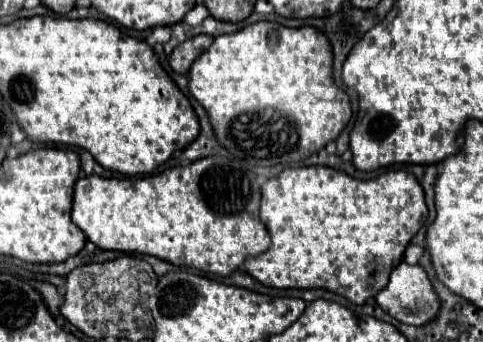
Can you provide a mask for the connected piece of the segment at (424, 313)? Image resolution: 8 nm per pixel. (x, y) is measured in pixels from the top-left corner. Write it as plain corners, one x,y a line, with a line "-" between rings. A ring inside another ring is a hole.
400,262
396,270
392,270
390,274
390,282
384,290
378,292
376,296
376,302
380,304
380,308
384,312
388,312
392,318
396,318
398,322
404,322
404,324
412,324
412,326
424,326
428,322
432,322
438,312
440,312
440,300
438,300
438,294
434,292
426,272
422,266
410,266
406,262

